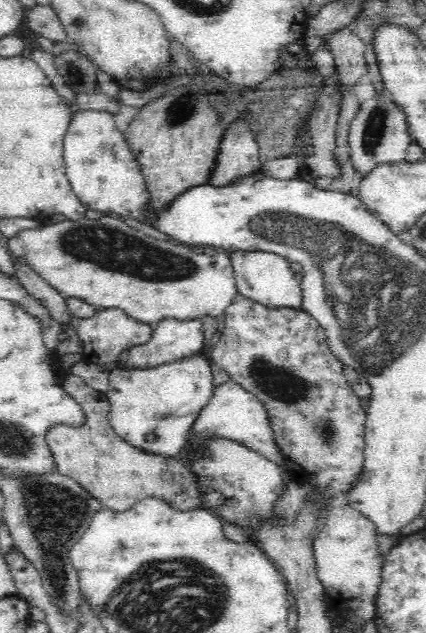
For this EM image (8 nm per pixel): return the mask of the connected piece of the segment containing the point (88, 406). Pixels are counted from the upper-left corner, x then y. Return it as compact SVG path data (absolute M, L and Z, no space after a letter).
M68 374L61 382L62 388L82 405L86 421L82 425L52 425L46 433L46 443L50 445L50 451L54 456L56 471L67 475L77 481L86 491L89 491L104 507L122 513L130 509L137 501L146 497L157 497L167 501L170 505L186 511L194 507L203 507L202 493L199 490L199 481L194 472L186 465L178 463L174 456L158 455L148 453L146 450L138 449L118 437L109 424L110 406L104 394L87 386L81 377Z

